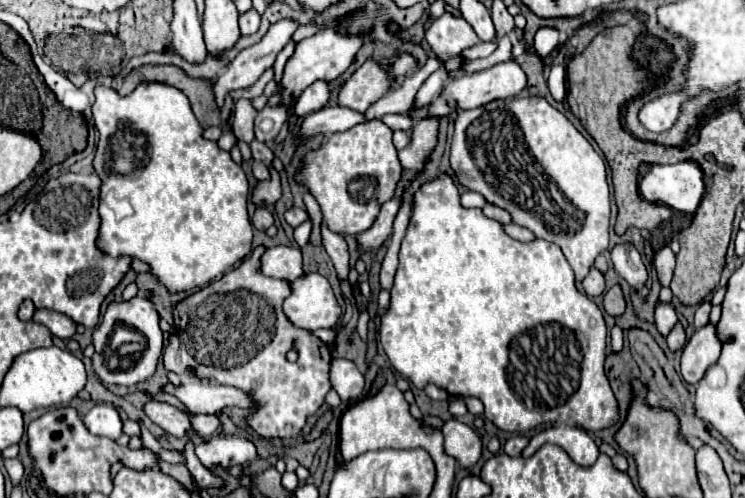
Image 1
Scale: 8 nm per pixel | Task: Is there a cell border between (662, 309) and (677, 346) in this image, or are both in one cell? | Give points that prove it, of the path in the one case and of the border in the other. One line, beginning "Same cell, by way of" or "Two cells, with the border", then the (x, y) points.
Two cells, with the border (666, 339), (667, 336), (670, 335), (671, 330), (673, 330), (673, 328), (678, 323), (680, 323)

